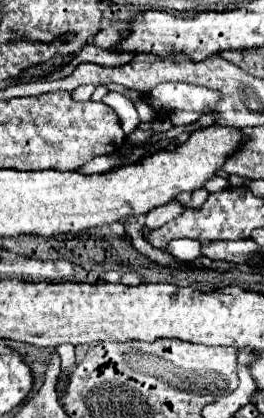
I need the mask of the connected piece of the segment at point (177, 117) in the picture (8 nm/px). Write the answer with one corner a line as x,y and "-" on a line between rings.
173,111
169,114
169,119
174,126
185,126
196,122
201,114
187,111

